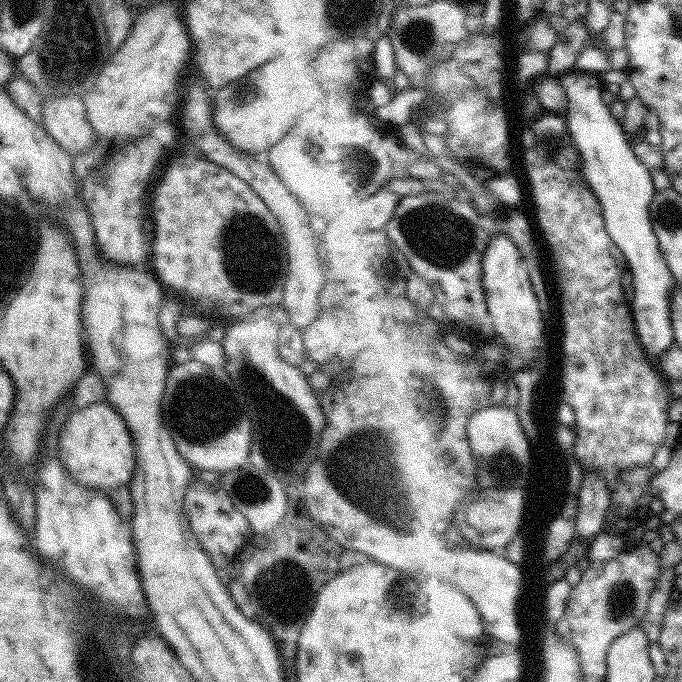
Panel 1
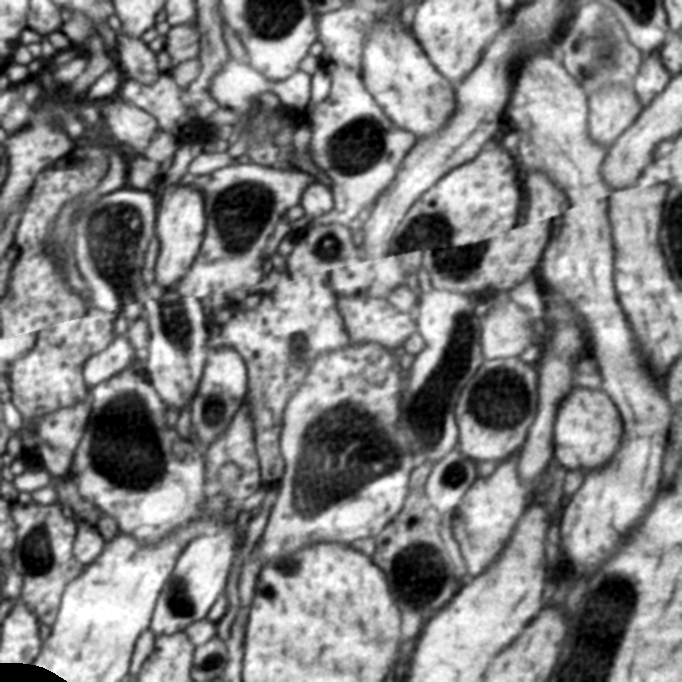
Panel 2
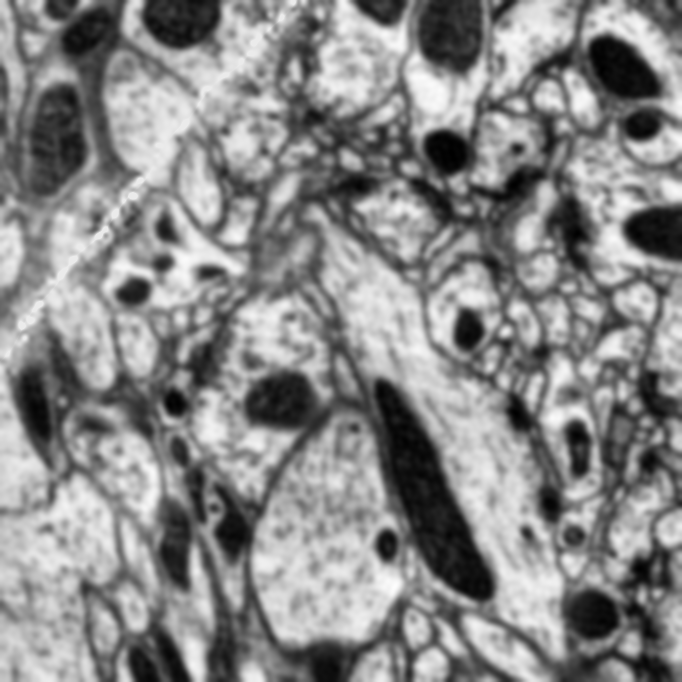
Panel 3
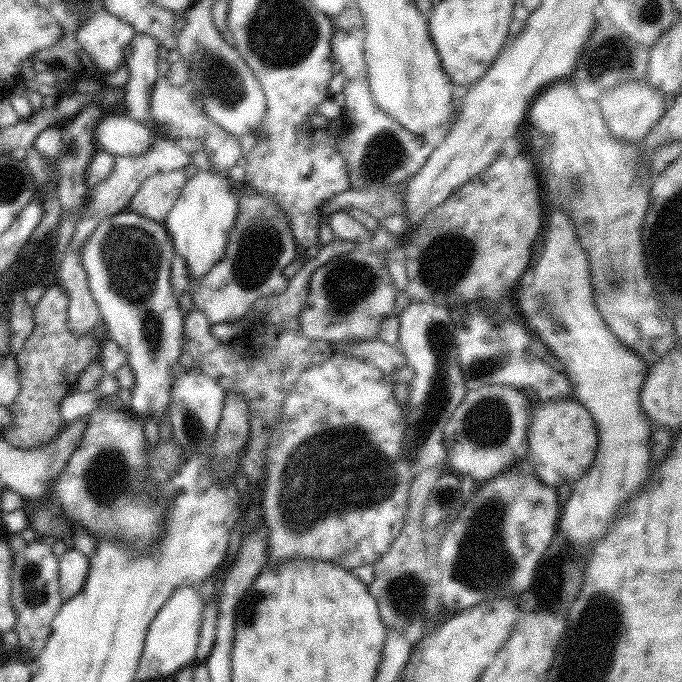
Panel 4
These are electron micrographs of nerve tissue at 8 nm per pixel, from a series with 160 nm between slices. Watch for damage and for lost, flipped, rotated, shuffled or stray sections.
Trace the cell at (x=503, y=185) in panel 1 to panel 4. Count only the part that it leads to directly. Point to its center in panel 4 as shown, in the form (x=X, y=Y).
(x=119, y=134)

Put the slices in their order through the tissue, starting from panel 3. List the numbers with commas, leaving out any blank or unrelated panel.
3, 4, 2, 1

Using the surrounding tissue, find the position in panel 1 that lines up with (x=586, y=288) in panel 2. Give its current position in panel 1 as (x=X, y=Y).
(x=112, y=290)

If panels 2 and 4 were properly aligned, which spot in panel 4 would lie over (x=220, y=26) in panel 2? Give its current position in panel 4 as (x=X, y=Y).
(x=234, y=49)

